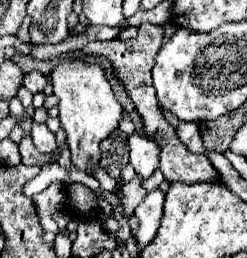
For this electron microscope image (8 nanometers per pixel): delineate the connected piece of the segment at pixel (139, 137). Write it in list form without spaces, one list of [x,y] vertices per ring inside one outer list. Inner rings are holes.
[[[134,131],[128,137],[130,145],[130,163],[134,165],[136,173],[144,179],[148,179],[156,169],[158,169],[158,155],[160,147],[154,137],[148,137],[146,133]]]

